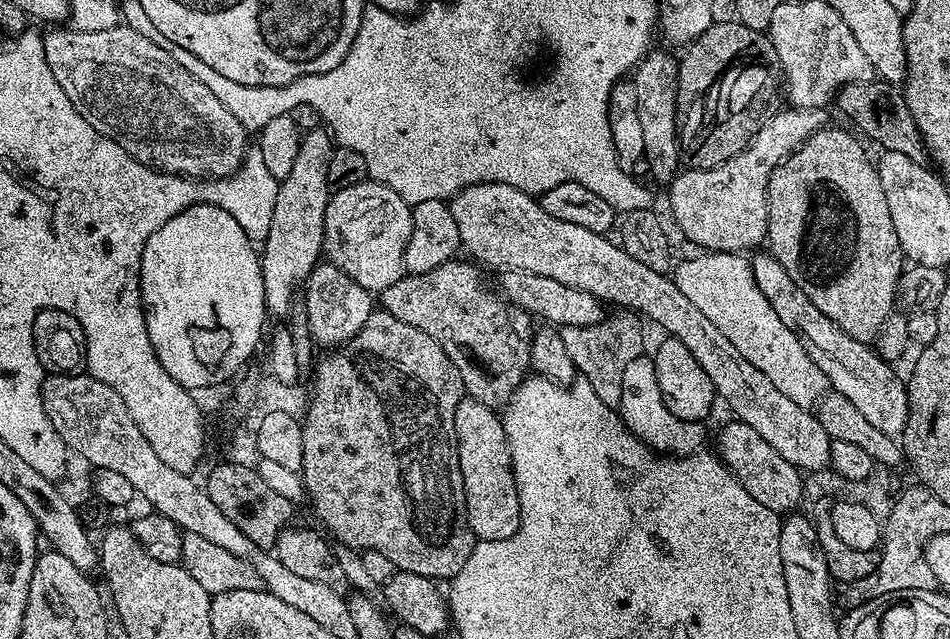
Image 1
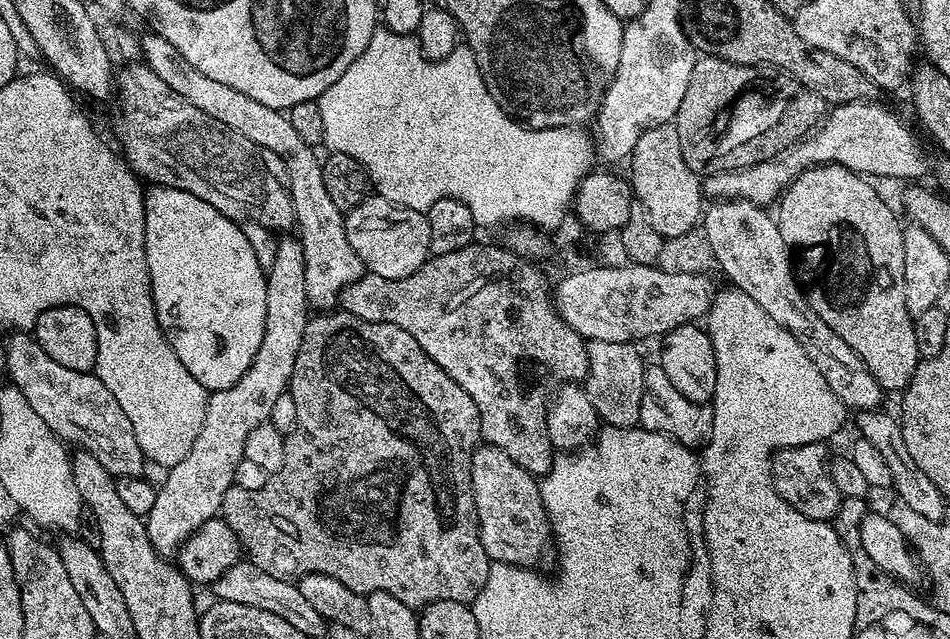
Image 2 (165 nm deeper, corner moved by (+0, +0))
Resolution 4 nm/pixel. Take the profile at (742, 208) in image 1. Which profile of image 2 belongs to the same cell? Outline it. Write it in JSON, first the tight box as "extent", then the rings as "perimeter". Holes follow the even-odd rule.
{"extent":[702,100,930,206],"perimeter":[[[856,100],[853,104],[837,104],[825,115],[824,119],[800,139],[797,144],[791,144],[784,152],[779,152],[773,160],[760,162],[749,168],[739,168],[736,172],[717,172],[709,175],[703,181],[702,188],[709,197],[731,198],[734,200],[749,200],[761,206],[775,201],[783,193],[784,189],[796,179],[800,173],[808,168],[815,168],[818,164],[840,164],[852,172],[858,172],[865,178],[877,178],[885,176],[888,180],[912,180],[908,182],[920,182],[924,175],[929,175],[930,160],[924,157],[912,128],[896,112],[883,108],[880,102]]]}

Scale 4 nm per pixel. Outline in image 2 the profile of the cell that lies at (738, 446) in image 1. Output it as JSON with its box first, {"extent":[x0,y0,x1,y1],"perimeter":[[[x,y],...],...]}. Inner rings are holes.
{"extent":[772,443,842,521],"perimeter":[[[797,443],[791,448],[779,448],[772,456],[772,484],[787,504],[806,518],[831,521],[840,508],[842,497],[830,471],[827,443]]]}

